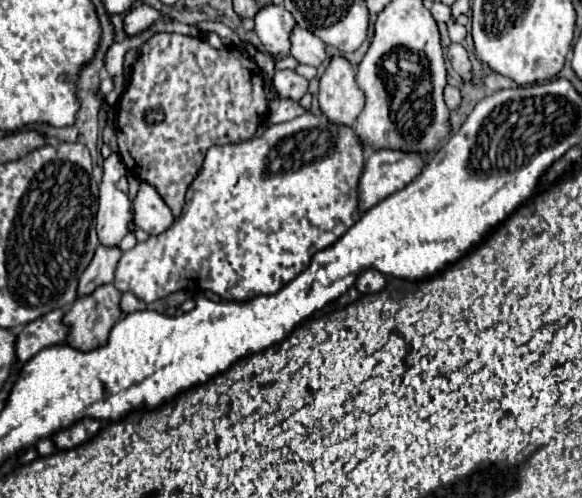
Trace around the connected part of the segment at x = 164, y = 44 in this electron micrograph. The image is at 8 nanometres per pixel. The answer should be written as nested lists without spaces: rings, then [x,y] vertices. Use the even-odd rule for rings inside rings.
[[[157,32],[139,48],[139,56],[133,64],[129,84],[115,104],[119,156],[123,158],[123,164],[129,172],[133,172],[143,182],[149,180],[149,184],[159,190],[173,216],[177,216],[177,212],[181,212],[185,204],[185,188],[189,186],[189,180],[197,176],[205,152],[215,144],[231,144],[237,140],[253,138],[265,112],[267,104],[263,92],[263,76],[257,64],[251,58],[243,56],[235,46],[223,46],[221,50],[213,50],[201,36],[191,38],[173,32]],[[147,110],[163,112],[163,122],[149,126],[145,122]]]

